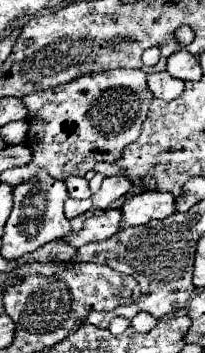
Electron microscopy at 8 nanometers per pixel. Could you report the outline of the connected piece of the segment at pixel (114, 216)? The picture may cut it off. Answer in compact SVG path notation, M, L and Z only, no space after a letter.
M117 208L115 210L105 210L101 216L89 218L77 234L71 232L65 240L69 244L73 244L75 248L81 248L81 246L91 244L91 242L105 242L119 232L121 216L123 216L123 212L117 210Z

